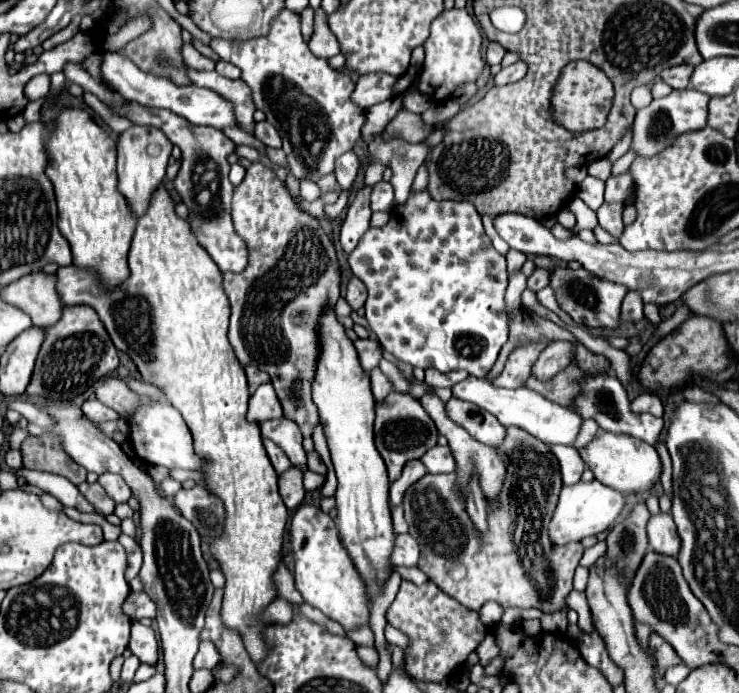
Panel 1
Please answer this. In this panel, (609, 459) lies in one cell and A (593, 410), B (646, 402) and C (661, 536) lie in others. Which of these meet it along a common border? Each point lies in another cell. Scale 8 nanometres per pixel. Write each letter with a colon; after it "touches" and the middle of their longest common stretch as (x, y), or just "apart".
A: touches (628, 435)
B: apart
C: apart

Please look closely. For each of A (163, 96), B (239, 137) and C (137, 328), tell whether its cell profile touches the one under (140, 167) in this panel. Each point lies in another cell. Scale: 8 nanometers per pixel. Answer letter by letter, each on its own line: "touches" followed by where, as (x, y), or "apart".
A: apart
B: apart
C: touches (150, 201)

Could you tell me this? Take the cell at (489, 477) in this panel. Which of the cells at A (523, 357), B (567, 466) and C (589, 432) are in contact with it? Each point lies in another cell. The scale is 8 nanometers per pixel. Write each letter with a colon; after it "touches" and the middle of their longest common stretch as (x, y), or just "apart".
A: apart
B: apart
C: apart

